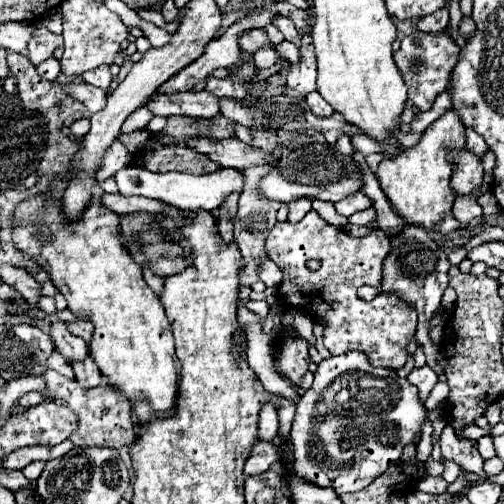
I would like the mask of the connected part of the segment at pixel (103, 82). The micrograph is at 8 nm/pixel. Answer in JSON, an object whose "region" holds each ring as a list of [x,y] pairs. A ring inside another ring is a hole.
{"region":[[[97,66],[97,68],[93,68],[93,70],[87,70],[87,72],[83,72],[83,80],[87,82],[87,84],[91,84],[91,86],[97,86],[97,88],[103,88],[103,90],[107,90],[109,88],[109,84],[111,84],[111,72],[109,72],[109,66]]]}

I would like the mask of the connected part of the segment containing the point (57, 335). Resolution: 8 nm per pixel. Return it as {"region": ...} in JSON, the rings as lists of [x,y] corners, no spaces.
{"region":[[[51,324],[51,338],[55,340],[55,346],[57,350],[61,352],[61,356],[73,364],[73,362],[79,362],[79,360],[85,360],[87,356],[87,344],[83,338],[79,336],[73,336],[71,332],[67,332],[65,324]]]}

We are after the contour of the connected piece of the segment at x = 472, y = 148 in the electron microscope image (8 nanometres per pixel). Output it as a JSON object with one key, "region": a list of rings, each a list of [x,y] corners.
{"region":[[[467,130],[467,150],[475,156],[483,156],[489,150],[489,146],[475,130]]]}

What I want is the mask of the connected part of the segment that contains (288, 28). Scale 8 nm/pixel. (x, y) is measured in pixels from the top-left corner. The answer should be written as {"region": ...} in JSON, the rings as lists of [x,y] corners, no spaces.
{"region":[[[279,16],[279,20],[275,20],[275,26],[277,26],[277,28],[283,32],[285,40],[289,40],[289,42],[293,42],[297,48],[301,48],[301,34],[297,32],[295,24],[293,24],[289,18]]]}

